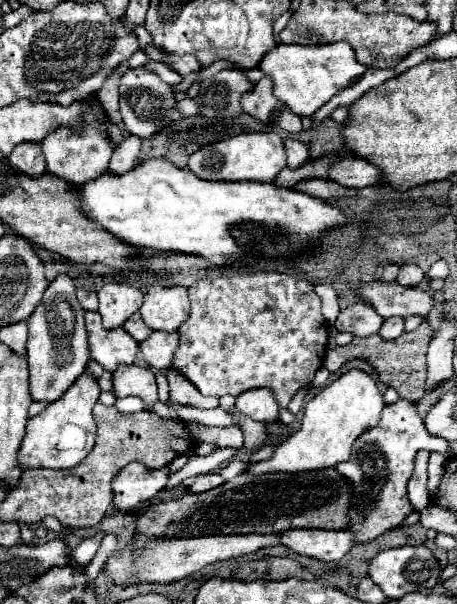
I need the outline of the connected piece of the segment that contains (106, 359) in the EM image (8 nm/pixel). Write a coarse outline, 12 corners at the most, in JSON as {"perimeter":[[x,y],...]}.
{"perimeter":[[85,313],[91,359],[107,371],[133,363],[137,341]]}

